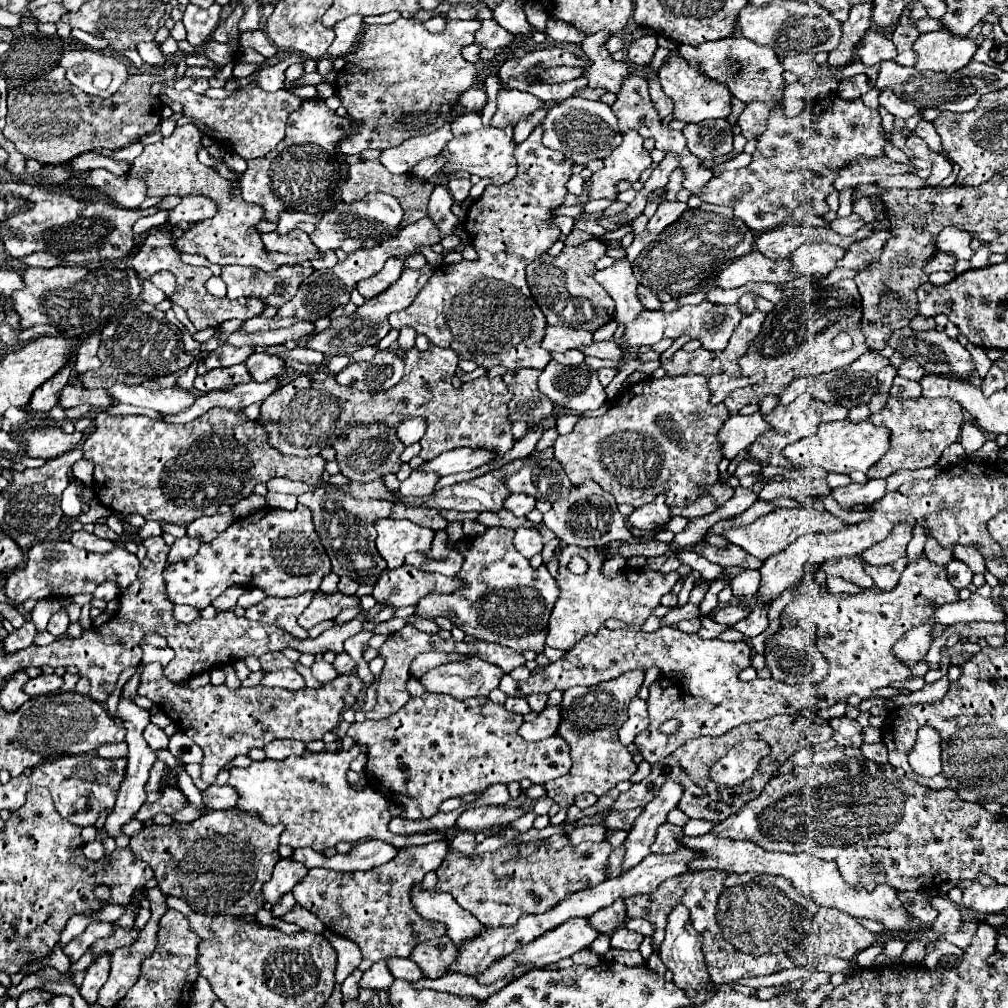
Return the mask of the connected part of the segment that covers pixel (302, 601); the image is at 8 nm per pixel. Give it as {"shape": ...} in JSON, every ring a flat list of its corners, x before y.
{"shape":[[301,594,297,598,265,598,257,606,245,610,247,620,273,624,295,638,307,638,307,630,297,624,297,616,309,606,313,594]]}

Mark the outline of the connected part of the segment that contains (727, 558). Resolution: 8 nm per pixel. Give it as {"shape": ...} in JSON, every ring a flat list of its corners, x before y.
{"shape":[[699,542,695,546,685,546,685,548,677,546,675,548,675,552,681,552,681,550,697,552,703,558,707,558,709,562,715,562,715,564,719,564,723,568,751,568,751,570,757,570,763,564,761,560,753,558,751,554,745,554,741,548,737,548,733,544,729,544,725,548,717,548,717,546,711,546,707,542]]}

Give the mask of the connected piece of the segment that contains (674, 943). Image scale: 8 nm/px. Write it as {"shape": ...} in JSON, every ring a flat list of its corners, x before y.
{"shape":[[677,904,669,916,667,916,667,928,665,928,665,940,659,946,659,956,663,960,663,964,675,974,673,982,687,990,689,996,697,994,697,988,707,986,711,982,705,960,703,960,703,952,701,952,701,934,691,926,691,918,689,918,689,910,683,904]]}

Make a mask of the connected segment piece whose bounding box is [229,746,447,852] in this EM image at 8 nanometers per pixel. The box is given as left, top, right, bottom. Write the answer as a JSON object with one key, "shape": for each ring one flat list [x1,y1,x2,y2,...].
{"shape":[[353,746,349,752,319,752,319,754,303,754,303,756,291,756,287,760,263,760,263,762,253,762,249,768,231,768,231,778,229,784,239,792,237,806,239,810,245,812,259,812,261,820,267,824,285,824,285,832,281,834,281,844,289,844,293,848,313,848,317,852,323,852,325,848,335,846,337,842,359,842,359,840,369,840,377,838,383,840,395,848,405,848,413,844,429,844,433,840,447,840,445,832,427,832,427,834,413,834,413,836,399,836,389,832,389,802,385,804,385,796,379,794,373,788,363,788,363,790,353,790,351,784,347,782,347,770,349,764,357,758,357,746]]}

